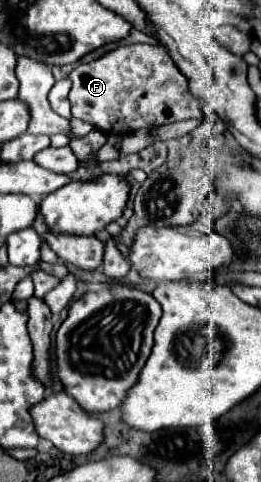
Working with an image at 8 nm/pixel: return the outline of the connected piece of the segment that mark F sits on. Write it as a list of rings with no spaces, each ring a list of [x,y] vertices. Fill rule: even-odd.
[[[163,44],[119,46],[93,62],[79,64],[69,74],[69,78],[73,82],[73,88],[69,92],[73,116],[97,126],[99,130],[103,130],[107,134],[127,134],[127,132],[133,132],[133,130],[139,130],[139,128],[145,128],[151,124],[161,126],[161,124],[171,124],[171,122],[179,122],[179,120],[187,120],[187,118],[203,118],[201,100],[189,92],[187,78],[181,74],[181,70],[177,68],[177,64],[173,62],[173,58],[169,56],[169,52],[165,50]]]

